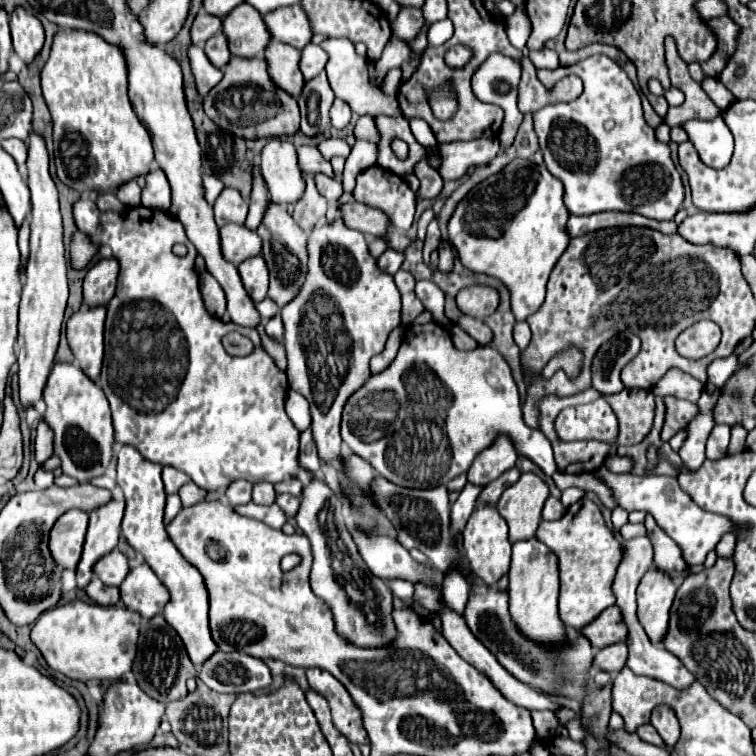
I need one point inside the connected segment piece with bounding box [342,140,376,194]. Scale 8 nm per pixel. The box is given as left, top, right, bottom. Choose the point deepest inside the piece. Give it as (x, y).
(363, 154)

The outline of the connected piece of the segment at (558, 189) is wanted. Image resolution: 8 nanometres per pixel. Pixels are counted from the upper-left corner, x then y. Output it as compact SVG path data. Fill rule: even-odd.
M512 160L498 174L492 174L490 178L476 184L458 202L458 206L454 208L448 220L450 244L458 252L462 266L466 266L472 272L488 274L504 282L504 286L510 292L512 314L518 322L524 322L530 314L534 314L542 306L550 270L570 242L566 232L566 220L570 214L564 208L562 194L564 190L560 180L556 180L546 170L546 166L538 166L532 160Z

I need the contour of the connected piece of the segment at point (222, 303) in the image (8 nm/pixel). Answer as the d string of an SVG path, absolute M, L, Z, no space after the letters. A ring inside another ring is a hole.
M198 255L195 260L195 268L200 277L200 290L202 290L202 298L204 304L208 308L210 314L222 318L222 314L226 312L226 298L224 298L224 290L220 288L220 284L212 278L212 274L208 274L203 258Z

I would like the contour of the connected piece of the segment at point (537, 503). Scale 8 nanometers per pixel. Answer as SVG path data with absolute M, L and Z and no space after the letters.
M522 474L520 480L504 490L496 508L508 524L510 542L528 540L536 534L542 520L540 512L548 498L548 486L536 474Z

